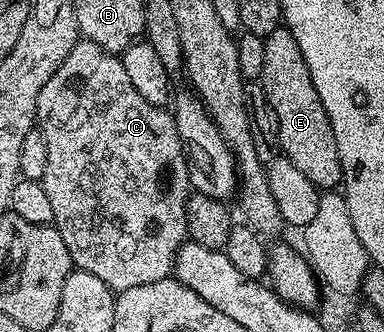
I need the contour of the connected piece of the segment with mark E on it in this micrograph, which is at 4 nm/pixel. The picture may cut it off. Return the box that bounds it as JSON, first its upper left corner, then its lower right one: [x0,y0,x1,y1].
[258,24,344,191]

